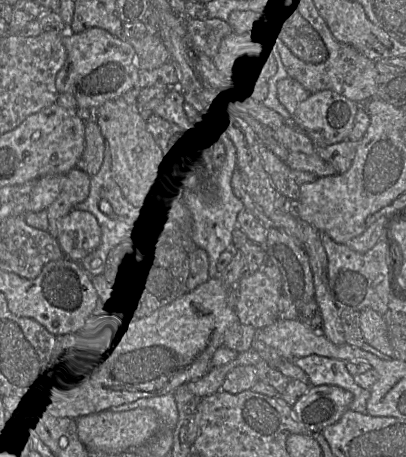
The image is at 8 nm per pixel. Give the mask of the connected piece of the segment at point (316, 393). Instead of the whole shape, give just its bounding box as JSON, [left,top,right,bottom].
[292,385,353,433]

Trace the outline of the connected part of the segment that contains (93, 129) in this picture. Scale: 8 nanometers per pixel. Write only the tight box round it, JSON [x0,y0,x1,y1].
[75,119,109,177]

